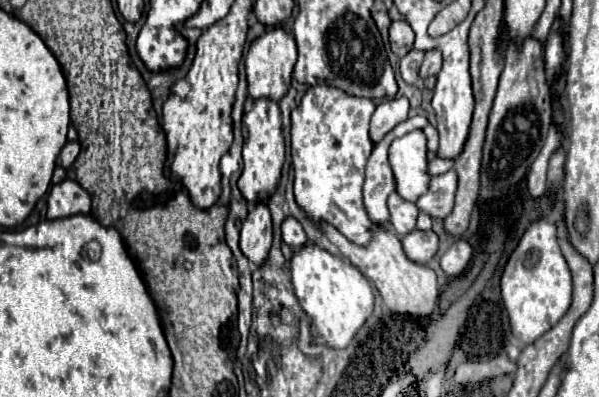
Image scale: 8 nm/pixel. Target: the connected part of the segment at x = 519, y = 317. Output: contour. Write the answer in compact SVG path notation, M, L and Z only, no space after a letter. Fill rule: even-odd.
M537 220L525 230L505 264L501 296L509 314L511 332L525 344L535 342L563 318L571 304L571 272L559 250L555 224Z

